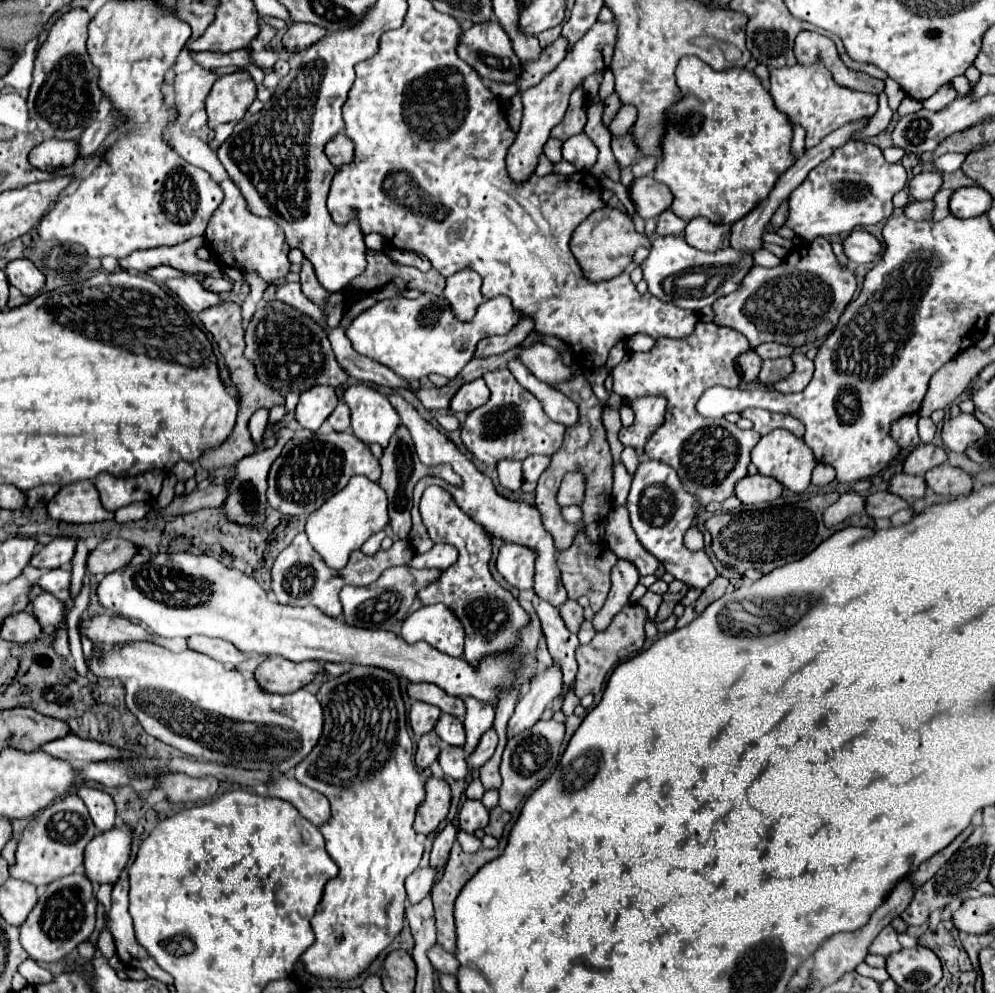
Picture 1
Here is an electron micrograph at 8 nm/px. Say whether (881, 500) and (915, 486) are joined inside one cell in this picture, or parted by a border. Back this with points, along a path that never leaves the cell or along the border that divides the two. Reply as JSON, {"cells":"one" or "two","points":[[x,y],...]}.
{"cells":"two","points":[[886,489],[890,493],[893,493],[894,495],[898,495],[898,497],[905,499],[909,504]]}

